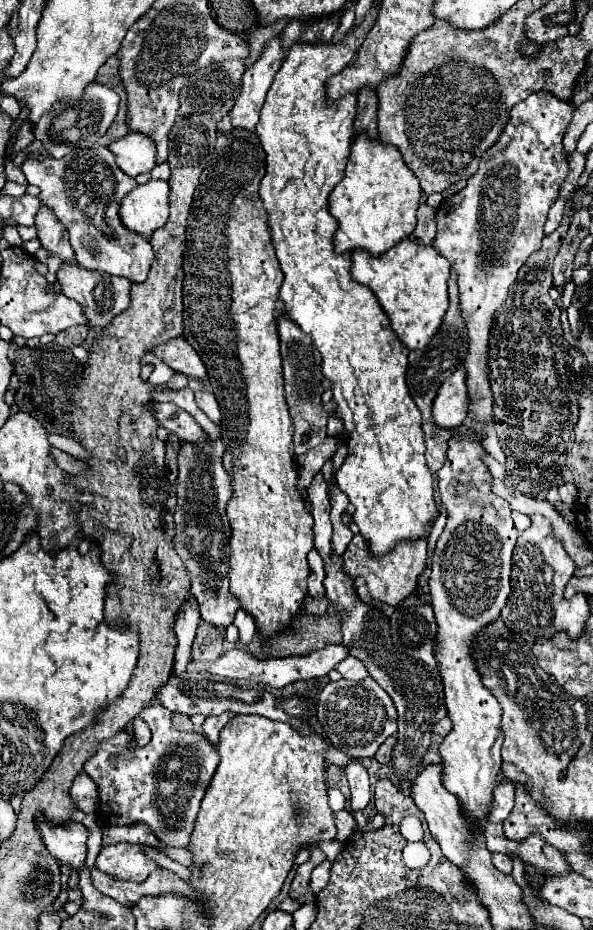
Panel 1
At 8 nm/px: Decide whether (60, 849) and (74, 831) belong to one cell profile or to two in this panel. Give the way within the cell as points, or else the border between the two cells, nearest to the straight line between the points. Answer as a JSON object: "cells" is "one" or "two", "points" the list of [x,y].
{"cells":"one","points":[[65,838]]}

